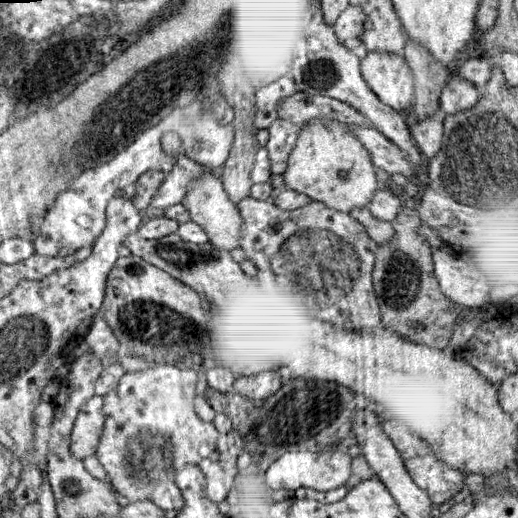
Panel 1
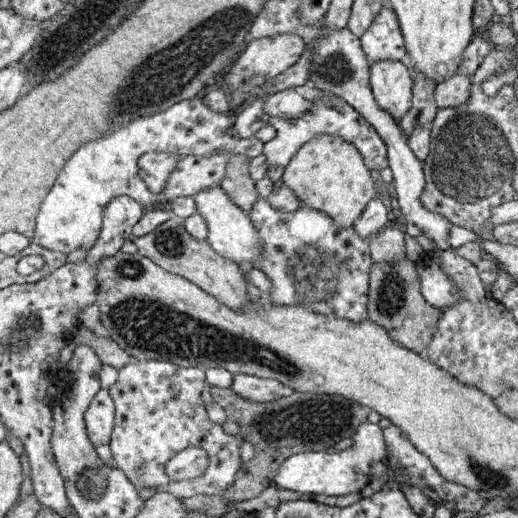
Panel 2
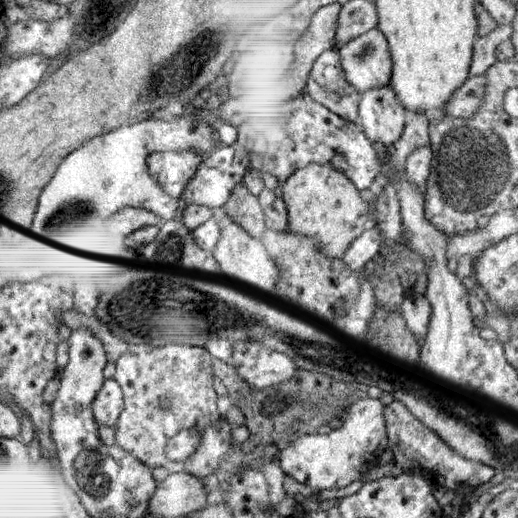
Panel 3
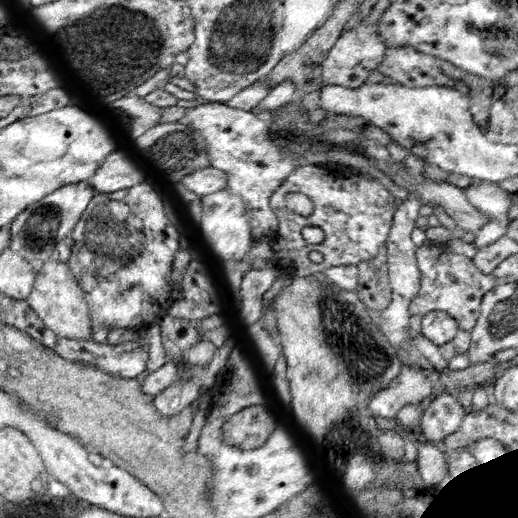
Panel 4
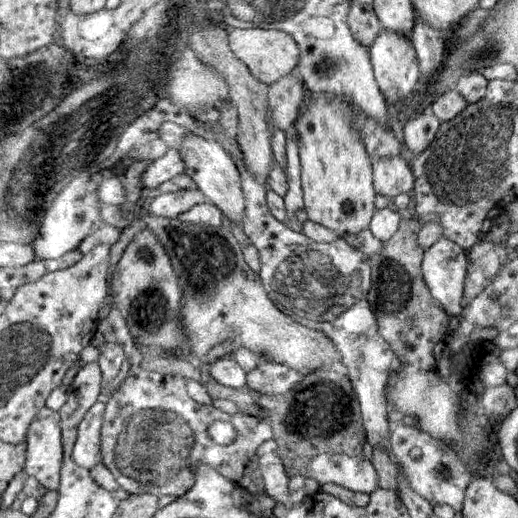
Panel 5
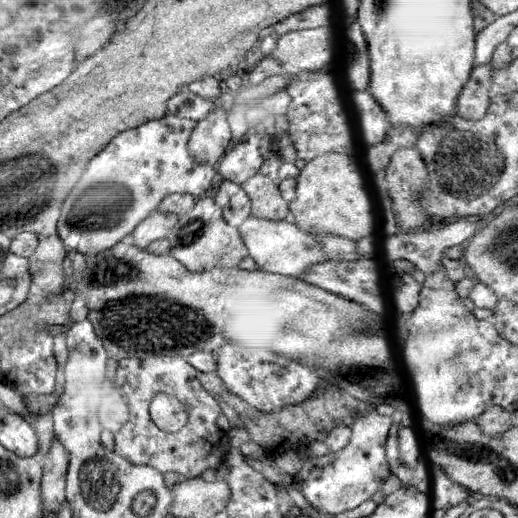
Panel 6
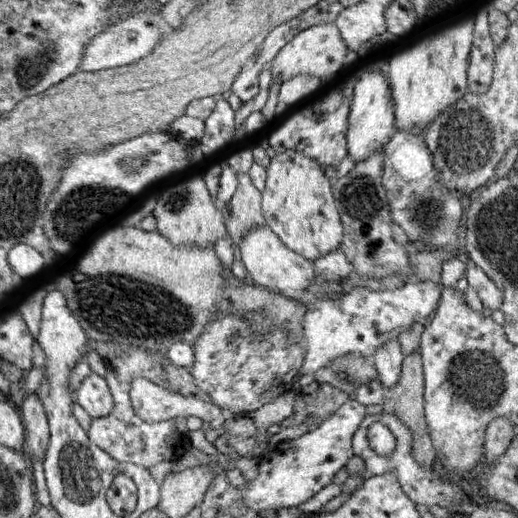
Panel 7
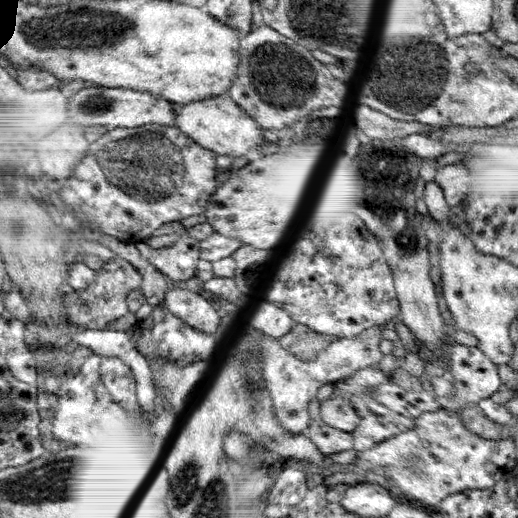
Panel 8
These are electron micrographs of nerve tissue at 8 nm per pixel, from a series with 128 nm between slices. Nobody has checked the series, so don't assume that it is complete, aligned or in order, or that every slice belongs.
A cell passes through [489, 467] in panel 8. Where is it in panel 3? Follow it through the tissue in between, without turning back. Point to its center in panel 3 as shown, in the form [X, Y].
[113, 484]

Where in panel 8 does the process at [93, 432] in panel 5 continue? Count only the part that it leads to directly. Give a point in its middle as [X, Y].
[338, 412]

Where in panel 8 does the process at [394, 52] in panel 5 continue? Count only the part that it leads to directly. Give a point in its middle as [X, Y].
[220, 124]

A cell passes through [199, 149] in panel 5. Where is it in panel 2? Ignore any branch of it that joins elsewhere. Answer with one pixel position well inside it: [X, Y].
[231, 232]

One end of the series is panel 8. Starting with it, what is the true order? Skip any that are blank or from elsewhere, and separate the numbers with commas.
8, 4, 7, 6, 3, 2, 1, 5

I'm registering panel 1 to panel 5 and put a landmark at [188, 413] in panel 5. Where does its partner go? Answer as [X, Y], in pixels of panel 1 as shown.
[185, 425]

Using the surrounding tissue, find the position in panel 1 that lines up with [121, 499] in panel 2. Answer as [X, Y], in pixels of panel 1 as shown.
[112, 505]

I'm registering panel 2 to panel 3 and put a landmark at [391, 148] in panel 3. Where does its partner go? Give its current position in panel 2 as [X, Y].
[395, 133]

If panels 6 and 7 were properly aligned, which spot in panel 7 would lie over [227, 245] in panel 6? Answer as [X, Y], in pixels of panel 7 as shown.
[215, 230]

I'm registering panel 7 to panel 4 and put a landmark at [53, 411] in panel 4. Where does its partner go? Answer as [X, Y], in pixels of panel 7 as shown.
[238, 4]

